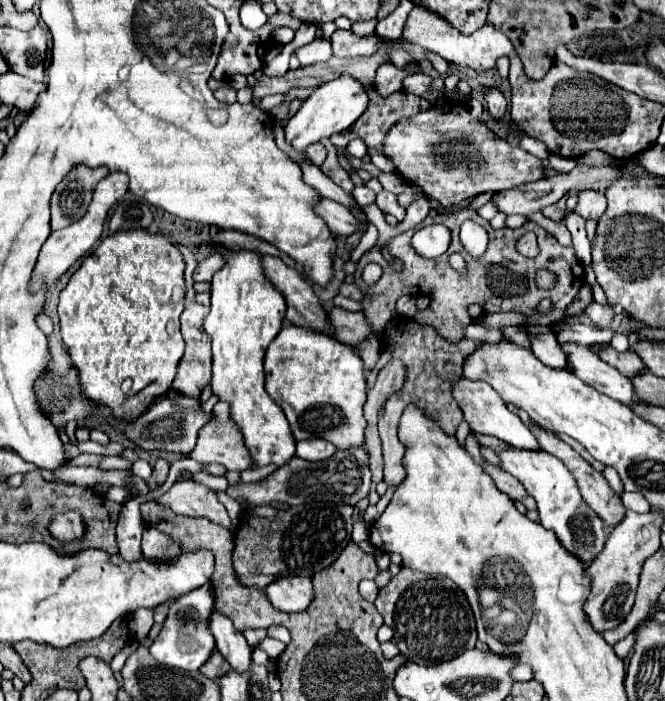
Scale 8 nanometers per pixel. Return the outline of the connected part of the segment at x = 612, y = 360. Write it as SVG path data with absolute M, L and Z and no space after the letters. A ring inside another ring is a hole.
M609 346L609 348L599 350L599 356L601 356L601 360L605 360L611 366L615 366L621 374L625 374L629 378L635 378L635 376L639 376L645 370L645 364L641 362L641 358L635 352L631 352L631 350L621 354L621 352L617 352L615 348Z

